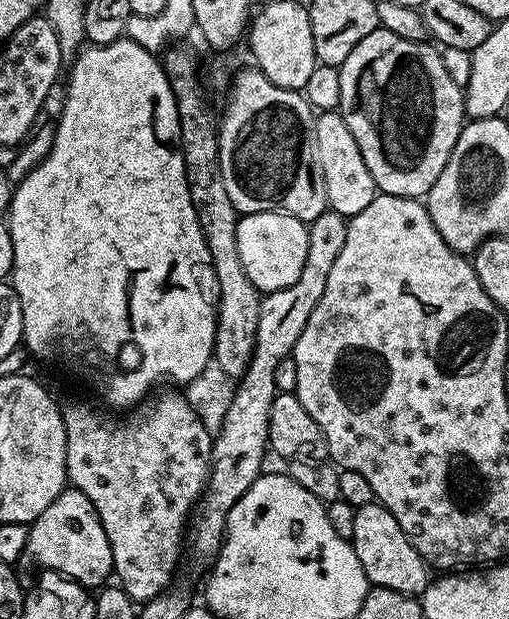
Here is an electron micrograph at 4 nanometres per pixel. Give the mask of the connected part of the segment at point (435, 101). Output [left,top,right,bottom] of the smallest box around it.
[339,28,467,199]

